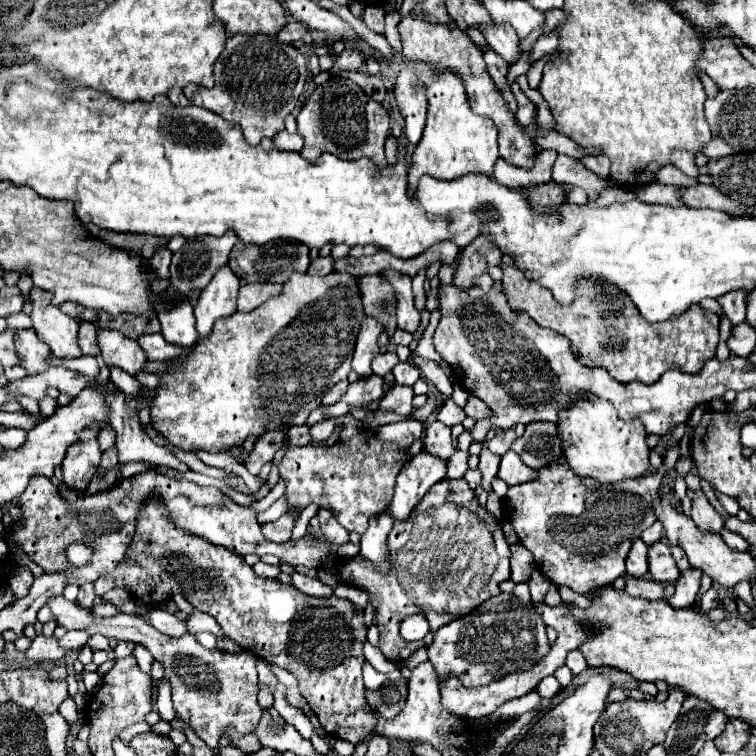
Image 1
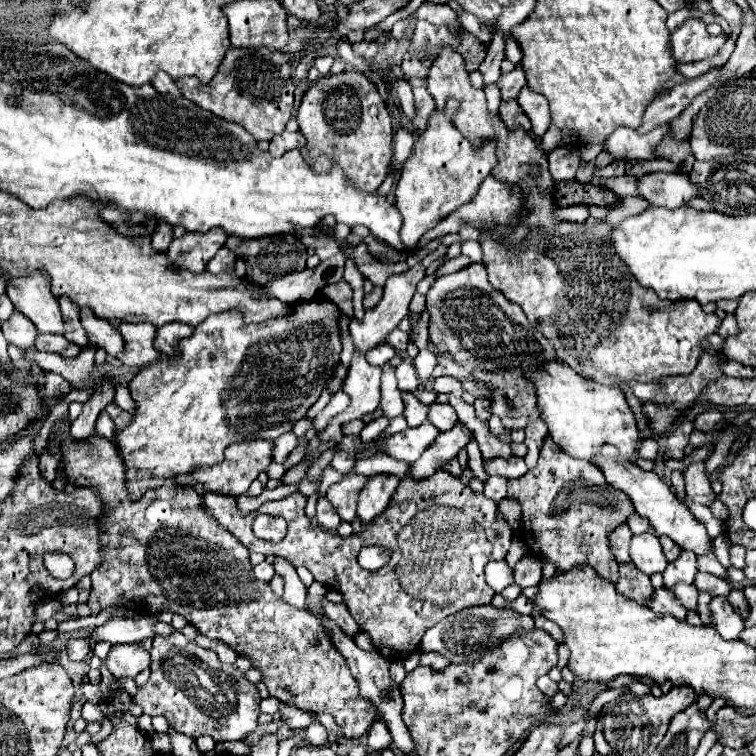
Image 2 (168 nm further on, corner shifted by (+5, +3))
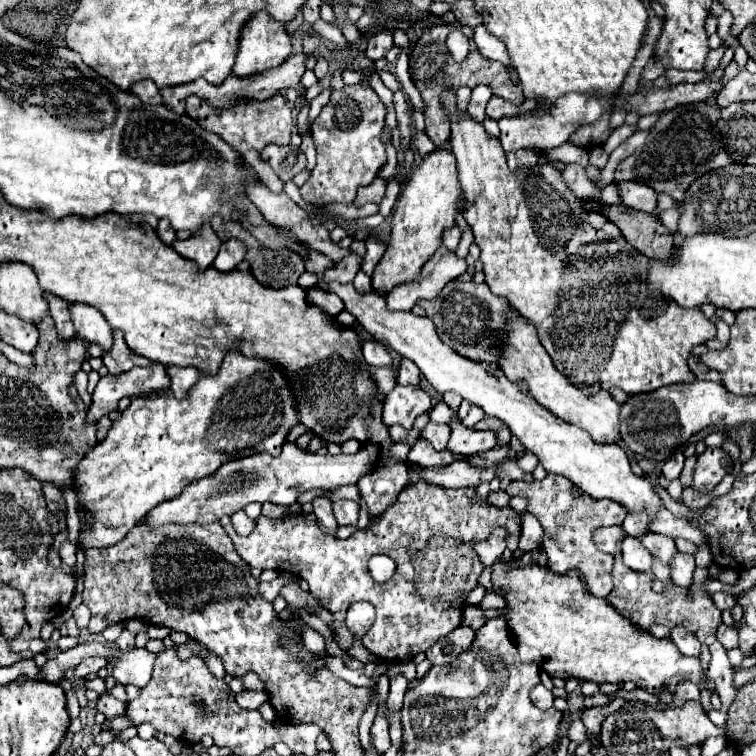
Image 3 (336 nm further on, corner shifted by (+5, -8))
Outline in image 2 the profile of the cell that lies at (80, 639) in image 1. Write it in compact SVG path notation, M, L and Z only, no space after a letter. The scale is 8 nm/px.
M70 637L66 641L66 651L68 651L68 657L74 659L74 661L82 661L88 653L90 653L90 645L86 639L82 637Z

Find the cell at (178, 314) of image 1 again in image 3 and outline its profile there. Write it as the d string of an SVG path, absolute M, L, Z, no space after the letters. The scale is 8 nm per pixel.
M168 366L166 368L168 374L170 374L170 380L172 380L172 392L178 400L186 398L190 388L198 382L200 378L200 372L196 368L178 368L178 366Z

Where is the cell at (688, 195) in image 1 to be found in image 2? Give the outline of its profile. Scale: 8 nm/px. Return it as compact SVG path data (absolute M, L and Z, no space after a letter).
M648 173L638 179L638 189L652 205L676 209L700 195L700 187L686 173Z

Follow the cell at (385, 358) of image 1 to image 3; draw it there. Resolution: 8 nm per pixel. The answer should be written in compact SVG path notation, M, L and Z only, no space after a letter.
M366 340L362 350L364 350L364 358L370 366L390 366L392 364L388 350L382 344L378 344L376 340Z

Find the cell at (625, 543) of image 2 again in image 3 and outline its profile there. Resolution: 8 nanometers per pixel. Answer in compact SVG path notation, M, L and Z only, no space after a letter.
M608 526L608 528L598 528L598 532L594 532L594 544L598 546L598 550L614 554L616 550L616 542L622 536L622 528L620 526Z

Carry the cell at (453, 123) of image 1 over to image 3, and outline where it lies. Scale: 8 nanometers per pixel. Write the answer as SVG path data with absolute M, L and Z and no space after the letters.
M436 150L426 156L418 168L414 168L412 176L402 186L402 194L392 212L390 242L372 274L374 292L388 294L394 286L410 280L410 276L418 276L422 264L426 264L426 260L440 248L442 232L456 224L454 216L460 196L462 188L452 152Z

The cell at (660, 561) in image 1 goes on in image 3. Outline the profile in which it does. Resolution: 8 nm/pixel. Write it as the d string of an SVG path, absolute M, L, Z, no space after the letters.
M626 536L622 542L622 554L624 554L624 564L636 572L652 572L650 570L650 552L646 552L646 548L642 546L642 542L638 538Z

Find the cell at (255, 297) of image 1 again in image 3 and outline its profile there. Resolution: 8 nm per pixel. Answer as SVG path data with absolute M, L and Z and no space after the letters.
M350 254L350 256L346 256L346 258L340 260L332 270L326 272L324 280L326 280L326 282L338 280L340 284L348 284L348 282L352 282L354 276L356 276L356 272L362 268L362 260L364 260L364 258L358 256L358 254Z

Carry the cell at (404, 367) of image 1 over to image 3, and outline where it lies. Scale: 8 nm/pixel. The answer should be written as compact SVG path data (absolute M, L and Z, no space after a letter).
M396 386L384 400L384 424L394 426L400 424L406 430L412 428L416 416L428 412L432 406L428 394L420 388L412 386Z

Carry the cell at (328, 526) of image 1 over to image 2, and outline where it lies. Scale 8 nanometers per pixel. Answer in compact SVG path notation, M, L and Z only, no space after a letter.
M320 499L320 501L318 501L316 521L318 521L318 527L322 527L324 531L336 533L338 525L340 525L340 517L338 517L338 513L334 511L334 507L330 505L330 501L326 501L326 499Z

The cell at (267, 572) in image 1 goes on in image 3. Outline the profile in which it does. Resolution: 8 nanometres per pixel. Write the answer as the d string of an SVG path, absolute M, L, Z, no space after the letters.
M280 574L276 580L272 580L272 582L260 582L260 594L268 600L268 602L274 602L274 598L278 596L278 592L280 592L280 588L286 584L286 580L294 580L294 576L292 574Z

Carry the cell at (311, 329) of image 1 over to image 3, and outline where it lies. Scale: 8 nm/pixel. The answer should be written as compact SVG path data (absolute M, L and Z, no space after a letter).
M232 350L226 358L224 358L224 364L222 368L218 370L218 374L214 376L200 376L198 384L188 392L188 398L184 400L178 400L174 396L142 396L142 398L134 398L132 404L122 412L120 420L116 420L108 432L108 436L98 442L94 448L90 448L86 452L86 456L82 458L82 462L76 466L74 470L74 486L78 490L78 510L84 512L84 530L80 532L80 536L76 538L78 546L82 550L88 550L88 548L108 548L116 542L120 542L154 506L158 506L162 500L170 500L170 498L176 498L190 482L194 480L200 480L200 478L206 478L210 476L214 470L218 470L224 462L230 462L234 458L242 458L242 456L250 456L250 454L256 454L256 452L270 452L274 456L278 456L278 452L282 450L282 444L284 444L284 438L288 434L288 430L298 422L298 414L296 414L296 404L294 404L294 398L292 398L292 392L288 390L288 384L286 384L286 378L282 376L282 372L278 368L274 368L272 364L266 364L266 360L250 360L246 356L242 356L238 350Z

